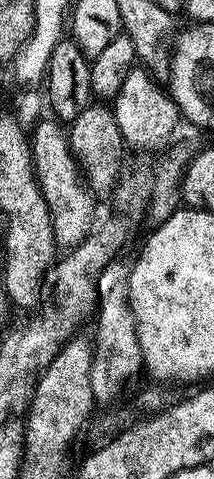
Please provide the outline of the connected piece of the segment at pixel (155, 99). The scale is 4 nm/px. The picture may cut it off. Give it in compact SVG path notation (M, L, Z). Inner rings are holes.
M137 65L130 73L126 73L126 81L122 81L122 89L118 89L111 108L118 121L118 129L129 148L159 152L177 138L176 130L179 129L180 123L182 124L182 116L180 107L172 100L171 94L163 86L160 88L152 80L151 73L143 71L142 67Z

